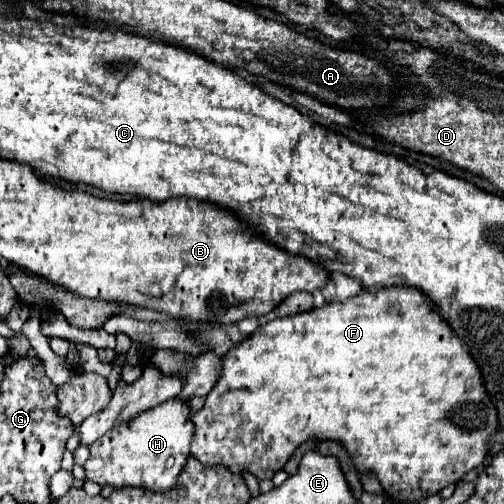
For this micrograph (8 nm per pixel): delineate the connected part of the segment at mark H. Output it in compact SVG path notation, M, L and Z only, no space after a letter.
M172 398L156 408L150 408L148 412L140 412L136 420L128 420L128 424L112 428L108 436L100 436L96 444L90 444L90 458L84 464L86 480L92 480L100 486L142 486L154 492L168 492L168 488L176 484L176 478L190 454L190 440L194 436L190 416L192 410L188 400Z

